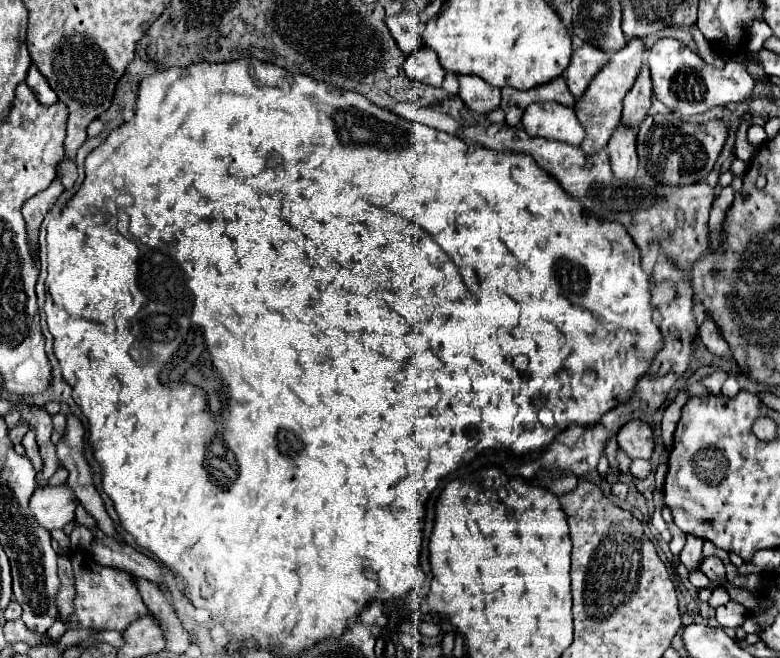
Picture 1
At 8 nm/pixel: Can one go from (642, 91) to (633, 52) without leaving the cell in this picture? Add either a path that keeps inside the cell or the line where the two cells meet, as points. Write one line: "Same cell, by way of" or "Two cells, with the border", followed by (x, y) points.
Two cells, with the border (621, 124), (621, 114), (623, 111), (624, 97), (632, 88), (632, 85), (635, 85), (636, 77), (638, 77), (639, 75), (642, 63), (646, 61)

